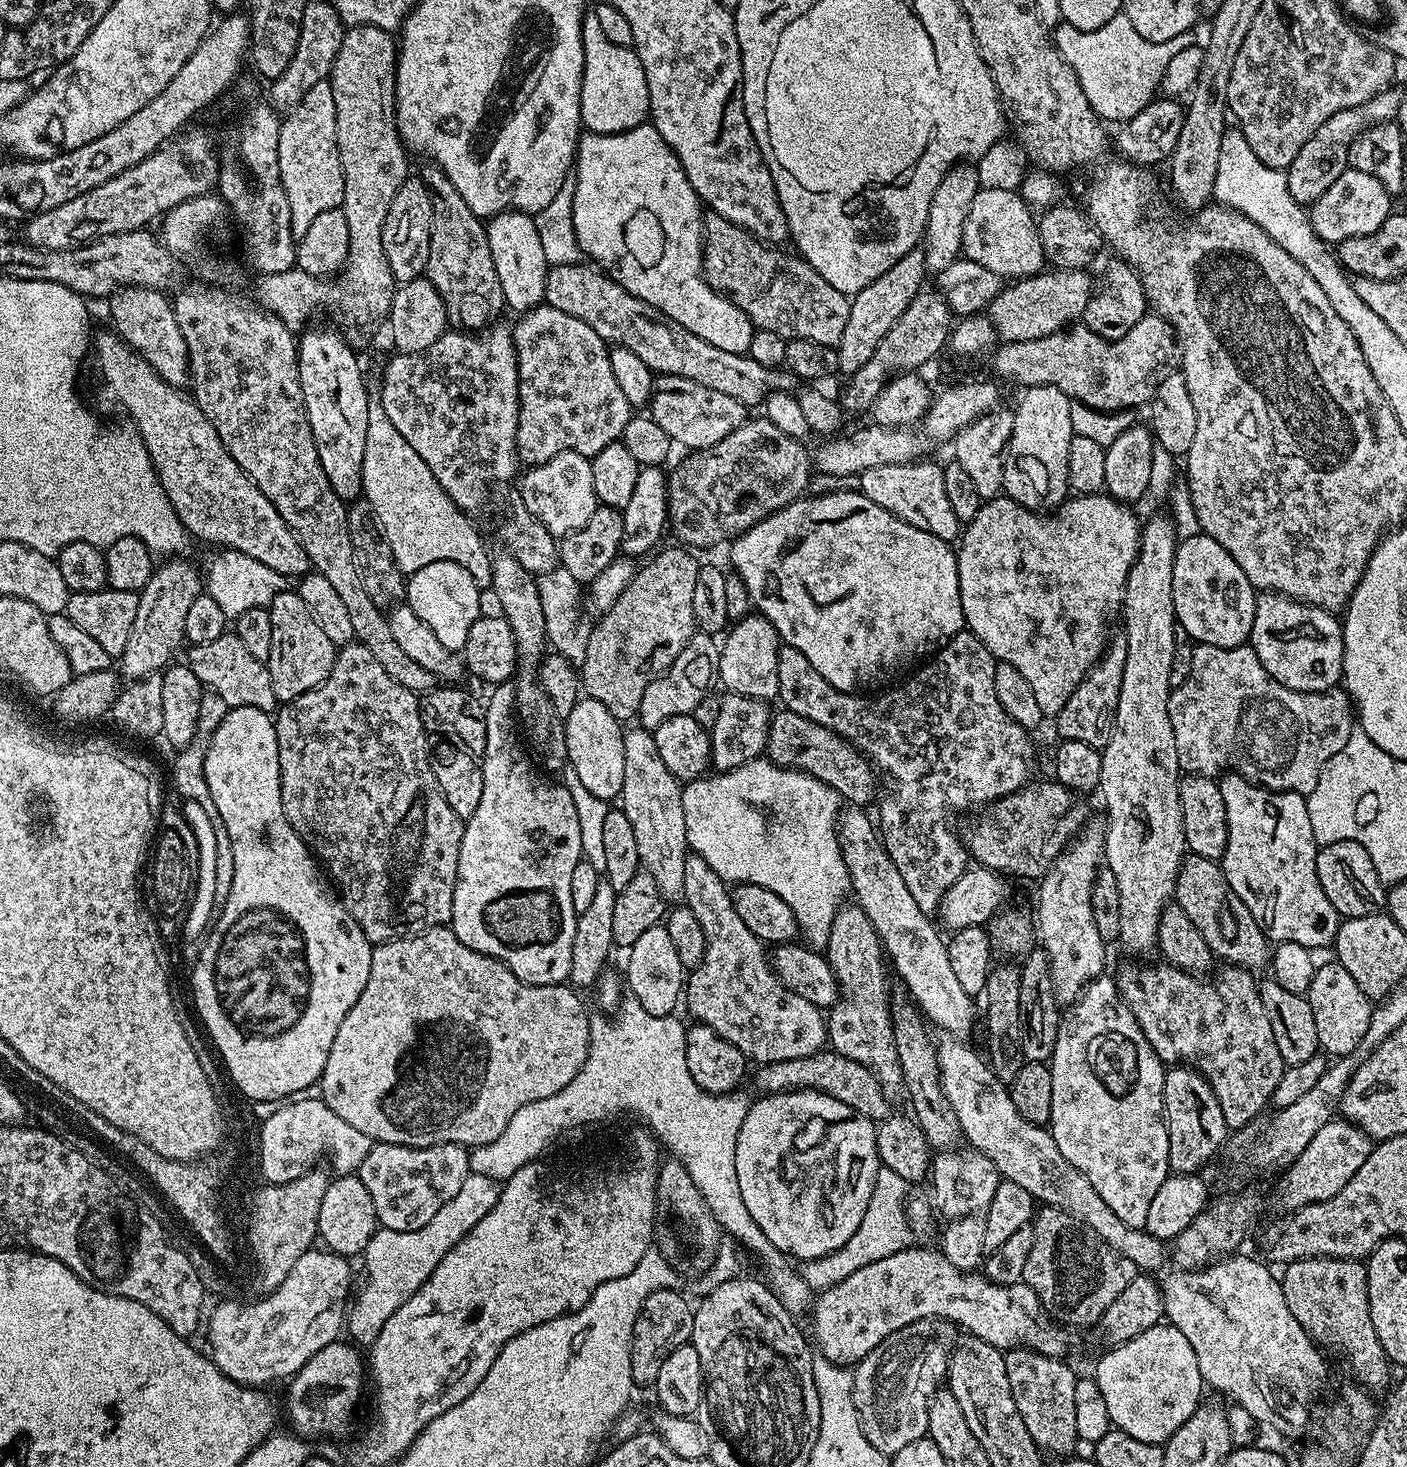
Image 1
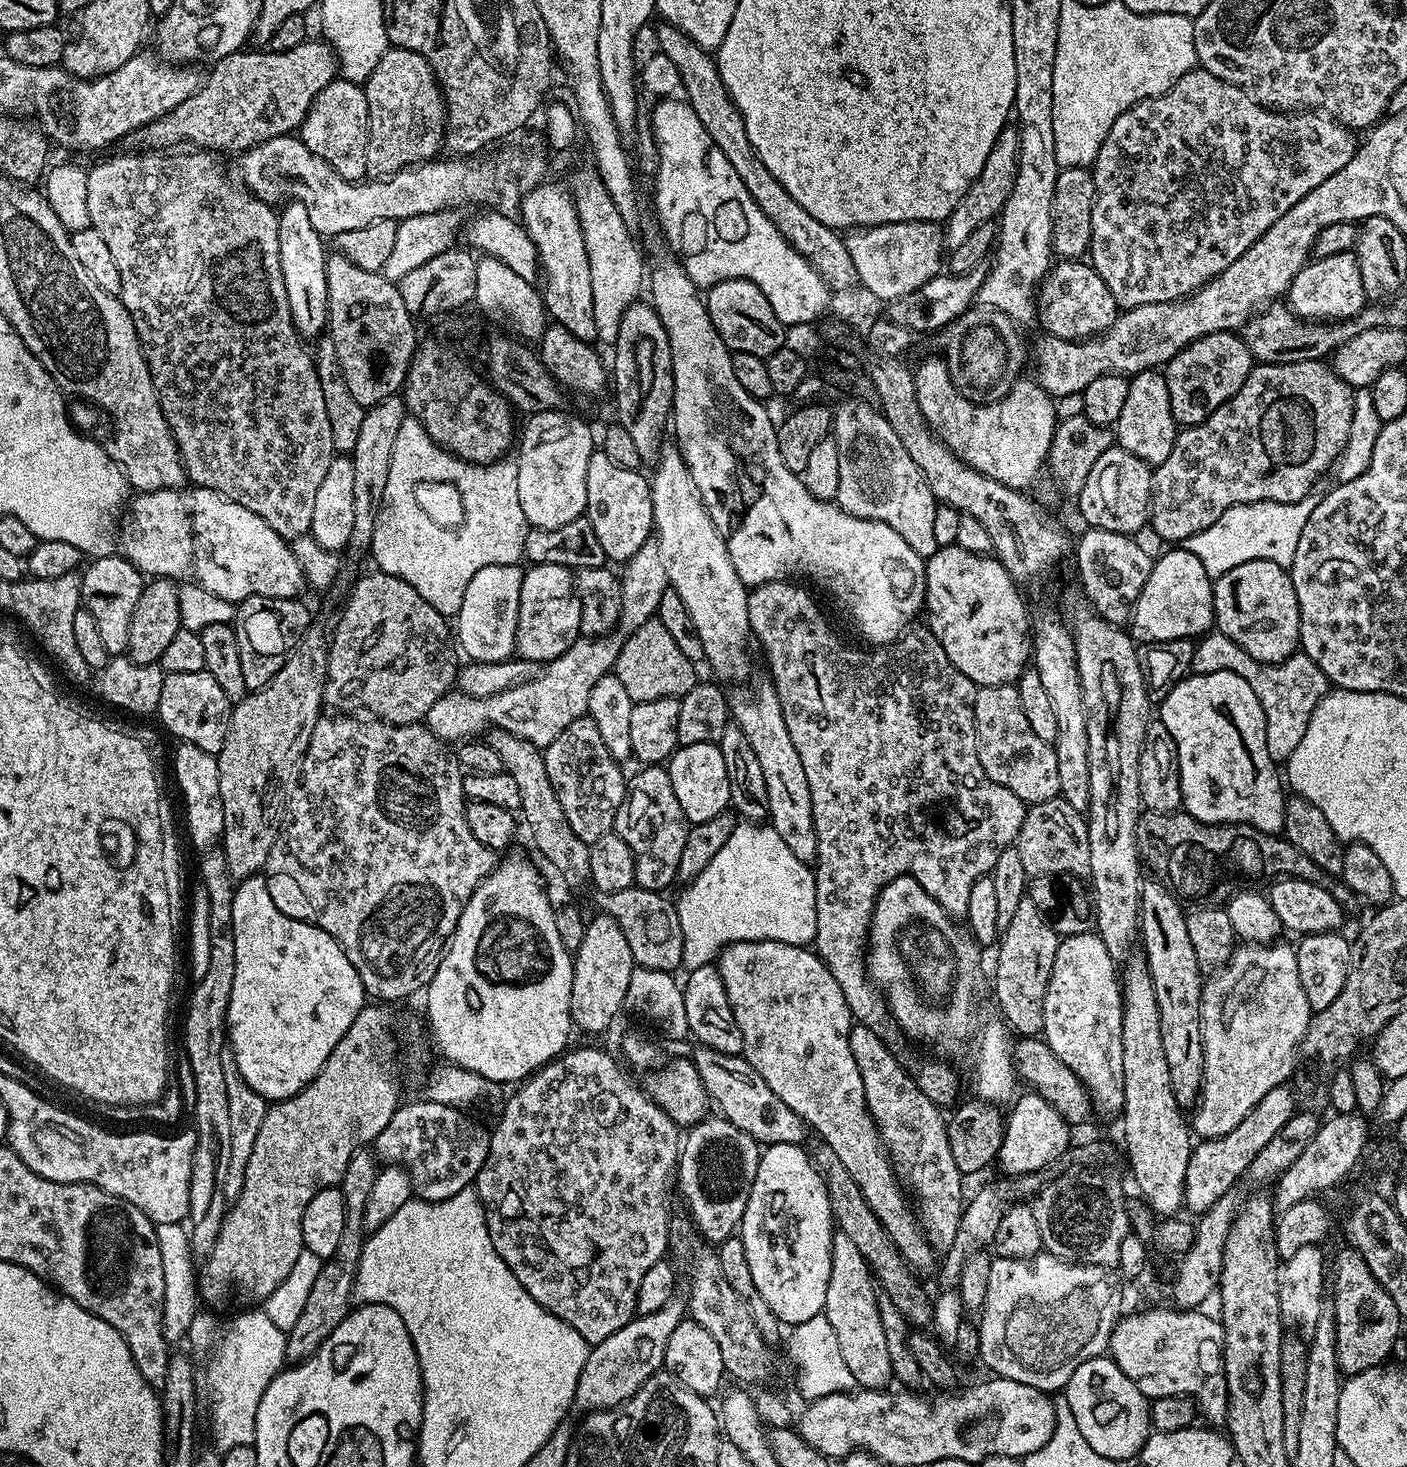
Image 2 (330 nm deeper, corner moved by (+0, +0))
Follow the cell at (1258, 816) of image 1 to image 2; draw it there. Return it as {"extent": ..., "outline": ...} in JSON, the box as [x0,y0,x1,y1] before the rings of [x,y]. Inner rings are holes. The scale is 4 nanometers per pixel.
{"extent":[1158,670,1285,834],"outline":[[[1221,670],[1219,672],[1197,672],[1185,675],[1184,679],[1177,682],[1166,694],[1164,700],[1159,701],[1158,719],[1170,730],[1170,738],[1174,738],[1178,750],[1178,766],[1180,767],[1180,785],[1182,786],[1182,808],[1195,820],[1203,824],[1247,824],[1256,828],[1261,834],[1280,834],[1284,830],[1284,802],[1285,789],[1282,787],[1282,776],[1276,773],[1277,761],[1270,758],[1270,750],[1266,750],[1266,714],[1260,705],[1260,693],[1244,676],[1239,676],[1236,670]]]}

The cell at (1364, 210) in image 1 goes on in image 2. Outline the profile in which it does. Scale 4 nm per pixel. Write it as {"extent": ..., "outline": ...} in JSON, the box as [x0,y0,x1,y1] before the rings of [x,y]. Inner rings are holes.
{"extent":[1286,251,1366,322],"outline":[[[1355,251],[1331,254],[1305,264],[1288,288],[1286,304],[1301,320],[1309,322],[1339,322],[1356,316],[1366,306],[1366,297]]]}

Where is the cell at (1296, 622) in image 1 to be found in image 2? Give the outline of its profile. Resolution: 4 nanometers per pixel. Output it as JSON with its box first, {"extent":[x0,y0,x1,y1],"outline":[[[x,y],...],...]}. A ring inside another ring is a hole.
{"extent":[1212,560,1300,665],"outline":[[[1265,560],[1242,562],[1242,566],[1234,566],[1234,570],[1226,570],[1226,574],[1215,577],[1212,586],[1212,611],[1215,627],[1222,634],[1226,634],[1226,638],[1233,640],[1249,661],[1256,660],[1257,665],[1281,664],[1298,651],[1300,611],[1298,598],[1294,594],[1294,582],[1289,569],[1278,566],[1274,562]]]}

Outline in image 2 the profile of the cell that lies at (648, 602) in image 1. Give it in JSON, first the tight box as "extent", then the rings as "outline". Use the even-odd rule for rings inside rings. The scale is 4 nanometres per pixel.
{"extent":[614,618,698,704],"outline":[[[655,618],[639,626],[632,636],[628,636],[618,654],[614,674],[622,682],[626,694],[638,704],[658,698],[682,697],[698,682],[697,665],[682,650],[678,650],[674,638],[666,631],[666,626]]]}

